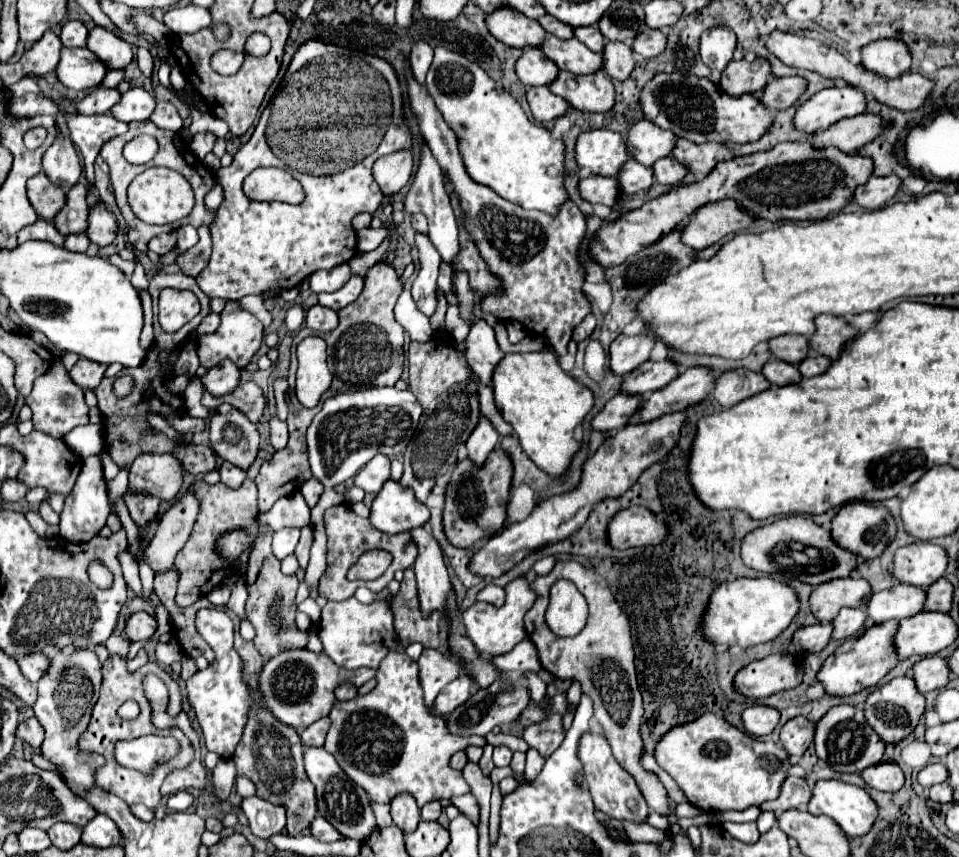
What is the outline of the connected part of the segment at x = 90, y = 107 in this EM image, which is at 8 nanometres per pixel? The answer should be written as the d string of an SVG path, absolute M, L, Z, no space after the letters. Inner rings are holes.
M94 88L88 92L86 98L82 98L80 102L76 102L76 112L78 114L84 114L84 116L98 116L98 114L106 114L114 104L116 100L120 100L120 94L116 94L114 90L100 90L100 88Z

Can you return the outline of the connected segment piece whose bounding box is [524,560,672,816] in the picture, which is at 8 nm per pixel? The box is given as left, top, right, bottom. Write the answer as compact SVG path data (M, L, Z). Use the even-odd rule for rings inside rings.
M574 560L556 562L556 566L550 574L534 576L530 580L532 580L532 588L538 594L538 600L532 606L532 610L526 614L524 622L526 622L528 638L538 648L538 658L542 662L542 668L548 670L556 678L578 680L582 684L582 692L588 692L594 700L594 716L602 724L604 732L610 736L610 746L612 746L614 758L620 762L620 766L624 770L628 770L634 776L648 806L654 812L658 812L660 816L672 816L672 806L670 806L666 788L662 786L662 782L658 780L656 774L644 770L640 764L640 758L644 752L644 744L640 738L640 720L642 720L644 708L642 708L642 694L638 690L638 680L636 680L634 644L632 644L628 616L622 612L616 598L612 596L608 582L602 576L598 576L596 572L592 572L590 568L584 568L582 564L578 564ZM560 578L574 582L590 606L586 626L574 638L554 636L544 622L550 586Z

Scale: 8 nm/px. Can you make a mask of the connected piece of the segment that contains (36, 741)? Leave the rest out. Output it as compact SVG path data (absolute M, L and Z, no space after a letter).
M32 716L32 718L28 718L28 720L24 720L24 722L18 724L16 736L22 738L22 740L24 740L26 744L30 744L32 748L40 748L42 740L44 740L44 730L40 728L40 722Z

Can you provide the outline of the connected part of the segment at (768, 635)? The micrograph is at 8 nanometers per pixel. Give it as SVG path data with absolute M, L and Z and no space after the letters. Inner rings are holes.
M760 576L760 578L736 578L720 584L710 596L710 604L704 616L704 634L714 644L750 648L782 634L800 610L800 600L792 586L786 582Z

